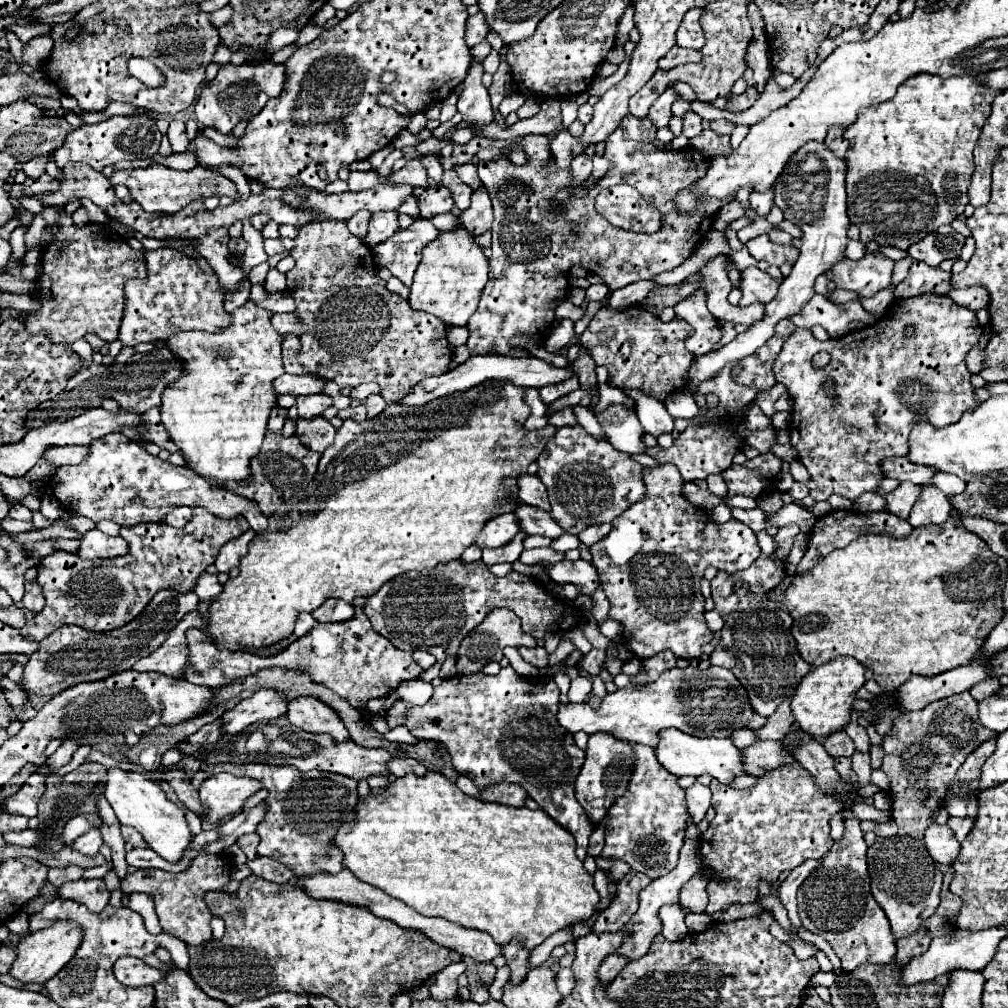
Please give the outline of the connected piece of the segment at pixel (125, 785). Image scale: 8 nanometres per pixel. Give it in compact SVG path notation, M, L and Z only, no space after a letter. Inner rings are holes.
M110 767L106 771L106 783L104 783L104 795L110 801L118 821L122 825L132 825L146 841L148 847L154 849L162 859L166 861L178 861L192 841L192 833L186 825L184 811L176 807L164 791L158 787L158 783L144 779L144 775L134 771L122 771L118 767Z

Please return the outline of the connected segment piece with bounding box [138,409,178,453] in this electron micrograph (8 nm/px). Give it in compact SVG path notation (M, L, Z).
M150 409L146 411L146 425L140 425L138 431L148 439L148 441L154 441L156 445L160 445L162 449L168 449L170 453L178 451L172 443L168 443L168 435L164 431L164 425L160 425L160 411L158 409Z

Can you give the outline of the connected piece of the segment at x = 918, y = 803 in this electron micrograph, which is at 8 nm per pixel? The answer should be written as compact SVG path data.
M968 691L934 701L920 711L904 713L898 721L894 721L894 733L882 743L886 757L880 769L890 777L890 813L898 825L898 835L910 835L914 839L924 837L926 827L936 823L932 815L942 809L950 783L956 779L956 771L964 759L992 737L994 731L980 723L978 701Z

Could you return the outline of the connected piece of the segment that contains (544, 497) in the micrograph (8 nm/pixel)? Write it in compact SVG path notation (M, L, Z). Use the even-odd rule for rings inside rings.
M524 475L522 479L518 479L518 497L522 503L526 505L532 505L536 509L542 509L542 511L550 511L550 501L548 501L548 493L546 493L546 487L542 485L542 481L536 477L536 475Z

